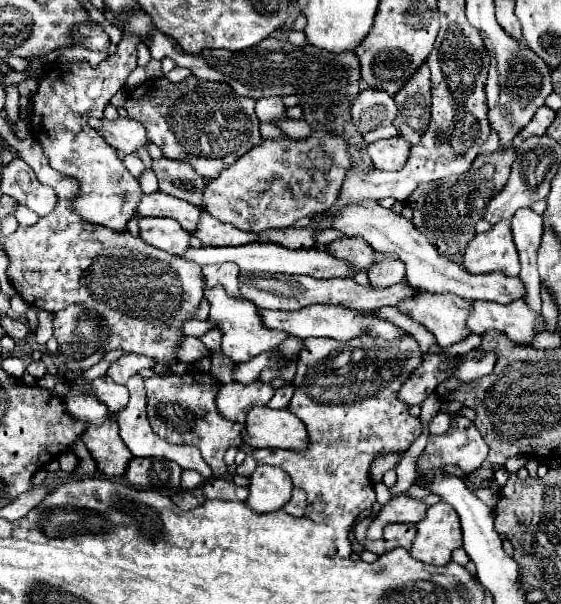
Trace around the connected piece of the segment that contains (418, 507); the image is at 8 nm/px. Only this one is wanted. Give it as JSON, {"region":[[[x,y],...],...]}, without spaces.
{"region":[[[398,495],[392,497],[378,513],[376,521],[372,521],[370,529],[368,529],[368,540],[375,541],[382,538],[383,527],[386,523],[418,523],[424,519],[428,511],[428,505],[424,501],[406,497],[406,495]]]}

